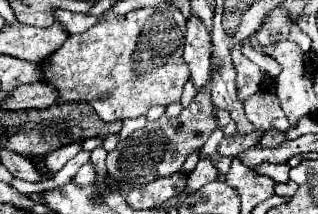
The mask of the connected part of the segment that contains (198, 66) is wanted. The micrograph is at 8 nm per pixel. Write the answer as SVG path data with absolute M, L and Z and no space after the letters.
M198 17L188 19L186 45L184 45L184 63L190 69L190 81L196 91L202 91L210 81L210 33Z

